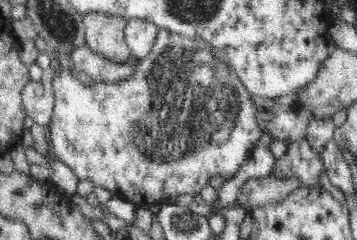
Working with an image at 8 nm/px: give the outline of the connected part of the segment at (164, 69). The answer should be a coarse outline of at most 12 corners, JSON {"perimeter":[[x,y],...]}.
{"perimeter":[[209,42],[53,79],[53,155],[136,206],[199,193],[261,136]]}

